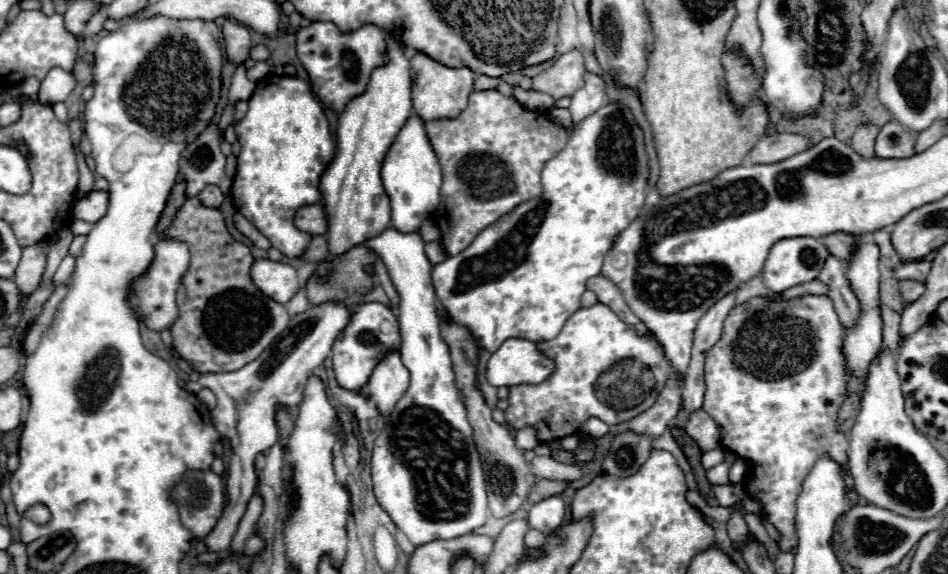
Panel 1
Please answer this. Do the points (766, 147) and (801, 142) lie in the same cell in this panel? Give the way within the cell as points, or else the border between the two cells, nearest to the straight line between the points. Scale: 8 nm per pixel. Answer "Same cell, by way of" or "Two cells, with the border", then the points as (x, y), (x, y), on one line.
Same cell, by way of (765, 151)

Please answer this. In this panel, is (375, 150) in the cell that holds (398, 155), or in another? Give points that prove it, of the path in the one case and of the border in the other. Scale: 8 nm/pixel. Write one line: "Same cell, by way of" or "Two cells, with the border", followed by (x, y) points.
Two cells, with the border (392, 227), (391, 205), (380, 173), (383, 160), (391, 144), (395, 141), (397, 134), (406, 124), (406, 121), (413, 114)

